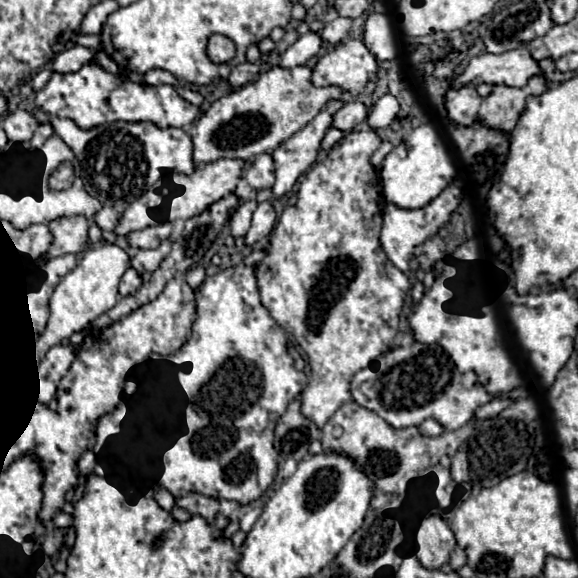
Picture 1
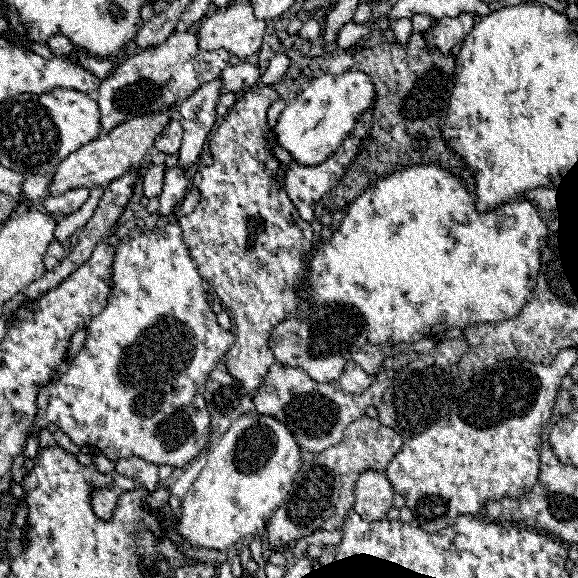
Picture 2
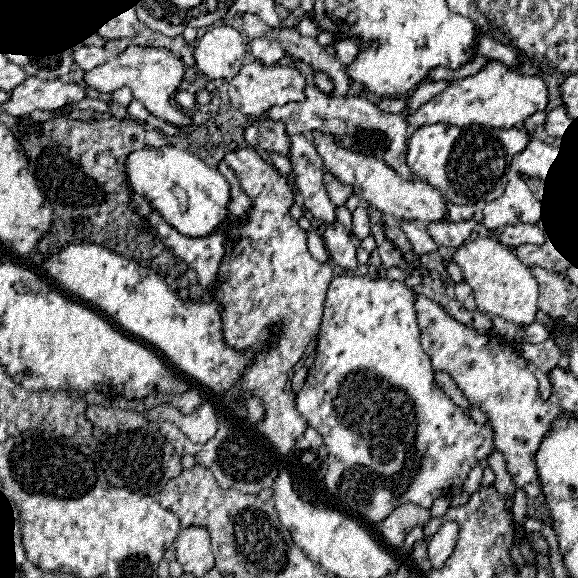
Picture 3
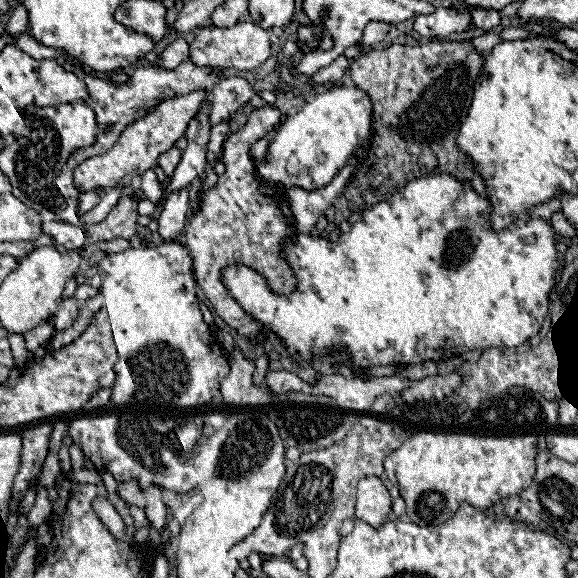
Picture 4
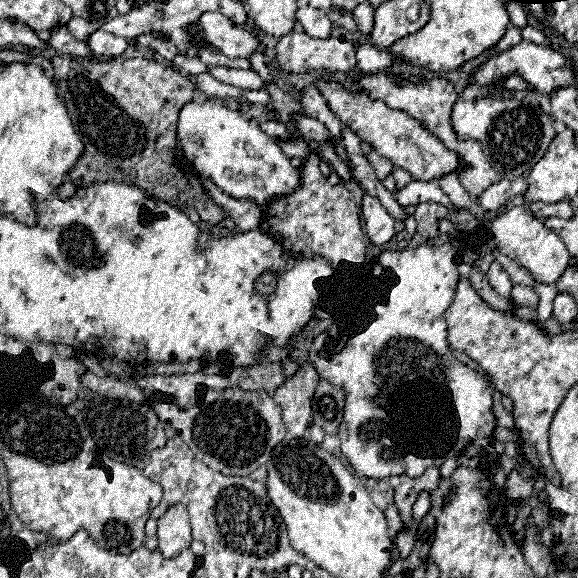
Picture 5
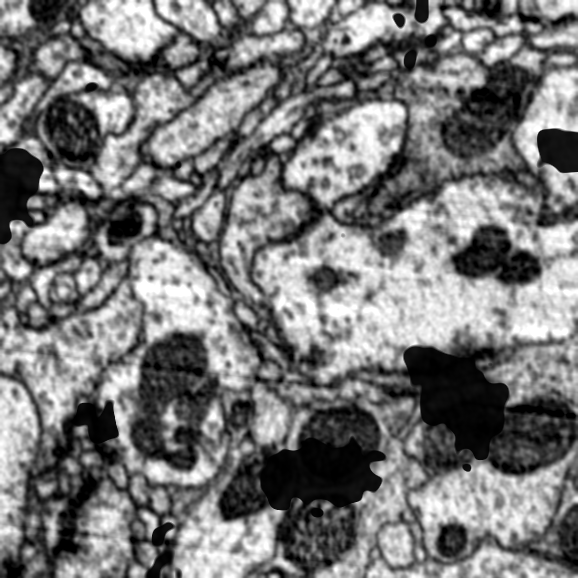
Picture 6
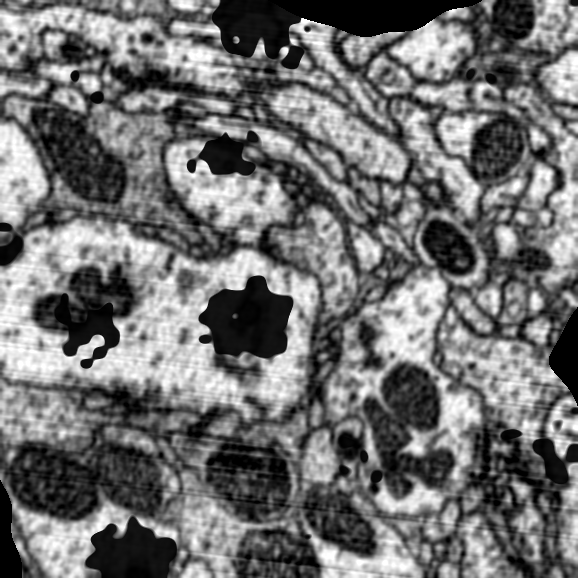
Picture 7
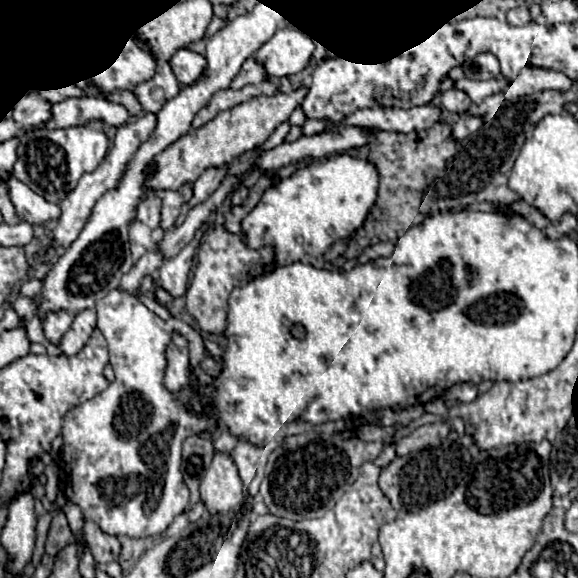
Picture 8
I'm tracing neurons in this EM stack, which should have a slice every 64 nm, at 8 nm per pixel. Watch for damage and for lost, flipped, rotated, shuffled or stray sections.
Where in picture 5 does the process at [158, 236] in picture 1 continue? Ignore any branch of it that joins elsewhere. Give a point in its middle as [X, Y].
[494, 197]

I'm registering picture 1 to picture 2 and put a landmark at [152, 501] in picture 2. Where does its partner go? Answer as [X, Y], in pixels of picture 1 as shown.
[210, 539]

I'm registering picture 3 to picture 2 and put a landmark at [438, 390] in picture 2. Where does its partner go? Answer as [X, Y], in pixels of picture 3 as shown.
[117, 450]

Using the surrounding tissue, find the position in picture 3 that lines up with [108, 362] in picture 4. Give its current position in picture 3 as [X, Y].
[428, 354]

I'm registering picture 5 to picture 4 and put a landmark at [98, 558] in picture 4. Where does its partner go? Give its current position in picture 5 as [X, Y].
[462, 535]

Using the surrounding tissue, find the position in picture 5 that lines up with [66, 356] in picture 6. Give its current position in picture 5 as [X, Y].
[520, 362]

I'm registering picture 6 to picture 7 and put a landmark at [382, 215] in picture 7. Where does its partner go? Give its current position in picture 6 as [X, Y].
[190, 189]

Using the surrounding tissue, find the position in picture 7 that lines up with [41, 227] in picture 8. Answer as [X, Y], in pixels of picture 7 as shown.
[502, 208]

